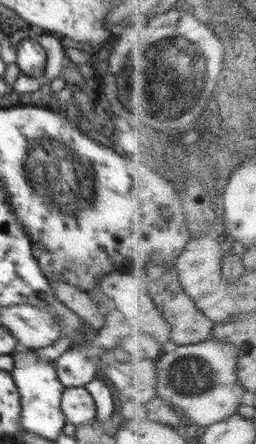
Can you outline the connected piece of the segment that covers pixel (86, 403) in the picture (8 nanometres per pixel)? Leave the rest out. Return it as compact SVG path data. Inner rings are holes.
M84 387L64 388L61 400L61 409L67 418L65 421L68 424L74 424L76 426L93 422L97 416L97 406L95 405L95 400Z

